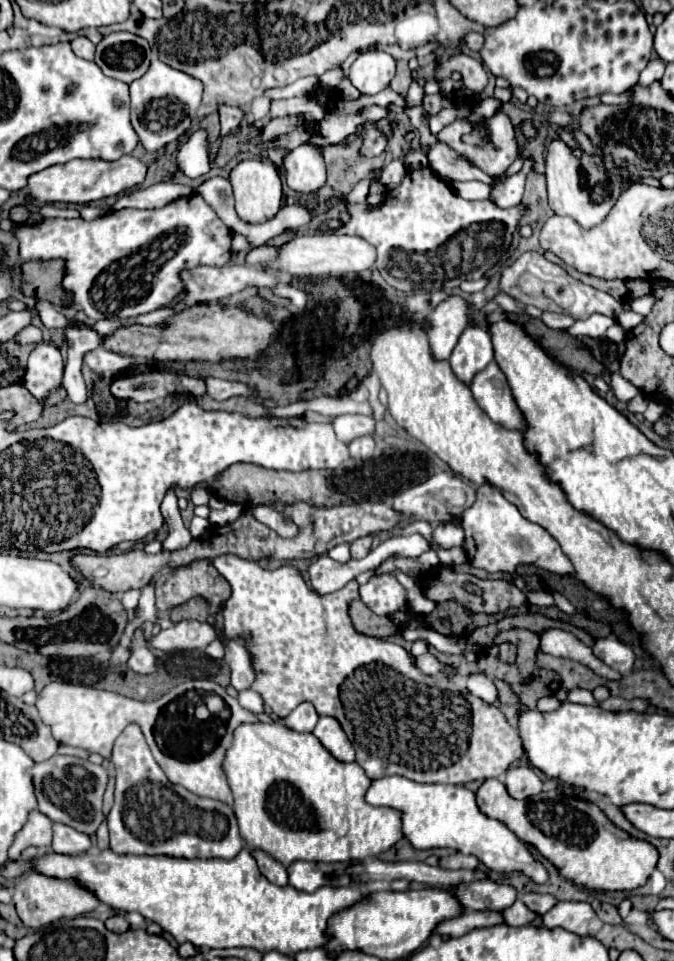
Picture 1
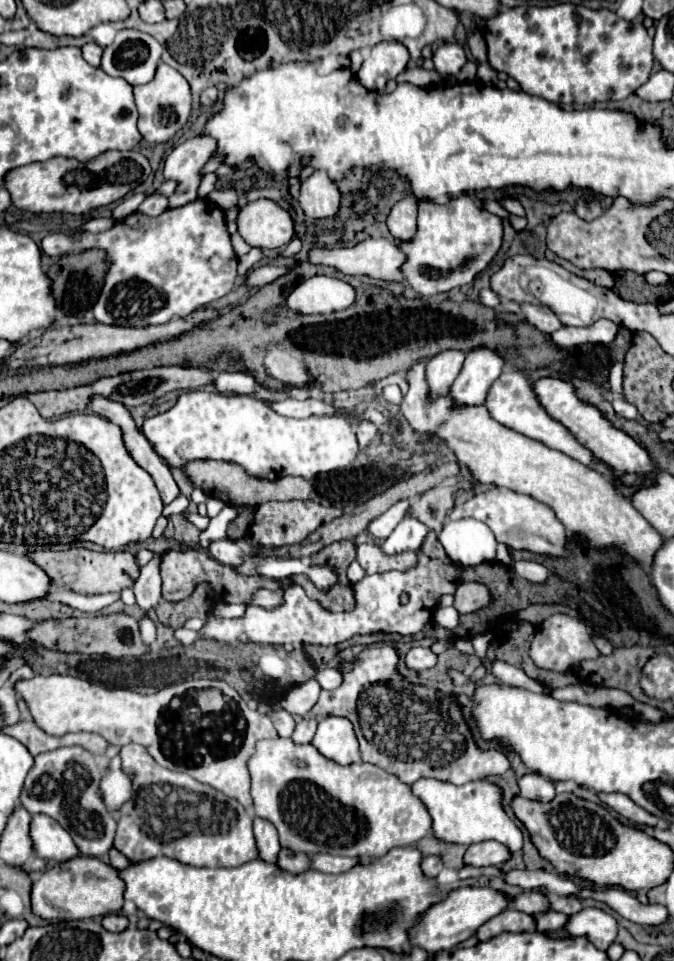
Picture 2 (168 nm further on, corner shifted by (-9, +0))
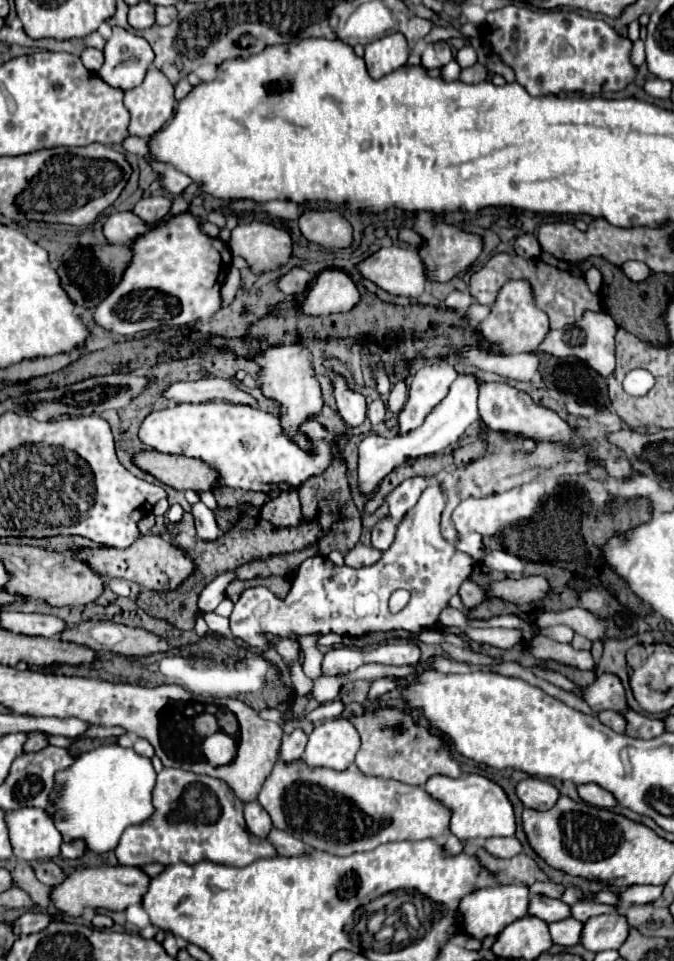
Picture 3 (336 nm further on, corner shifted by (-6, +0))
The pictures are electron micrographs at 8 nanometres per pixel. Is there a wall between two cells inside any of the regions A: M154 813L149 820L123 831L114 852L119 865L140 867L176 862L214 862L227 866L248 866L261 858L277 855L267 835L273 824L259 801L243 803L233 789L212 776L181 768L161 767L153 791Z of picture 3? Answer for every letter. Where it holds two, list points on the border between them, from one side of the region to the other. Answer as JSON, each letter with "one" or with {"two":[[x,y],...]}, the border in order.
{"A":{"two":[[244,803],[242,812],[246,827],[254,835],[266,838]]}}

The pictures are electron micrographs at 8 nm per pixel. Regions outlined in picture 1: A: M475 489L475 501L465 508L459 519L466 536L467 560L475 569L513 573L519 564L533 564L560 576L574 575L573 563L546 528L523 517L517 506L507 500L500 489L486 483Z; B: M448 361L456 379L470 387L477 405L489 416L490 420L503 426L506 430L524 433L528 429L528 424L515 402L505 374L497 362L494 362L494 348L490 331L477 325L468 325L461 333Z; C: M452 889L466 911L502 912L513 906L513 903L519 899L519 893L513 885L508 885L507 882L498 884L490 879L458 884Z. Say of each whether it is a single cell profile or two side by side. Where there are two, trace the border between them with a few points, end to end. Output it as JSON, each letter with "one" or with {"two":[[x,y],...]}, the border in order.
{"A":"one","B":{"two":[[493,361],[473,378],[470,387]]},"C":"one"}

